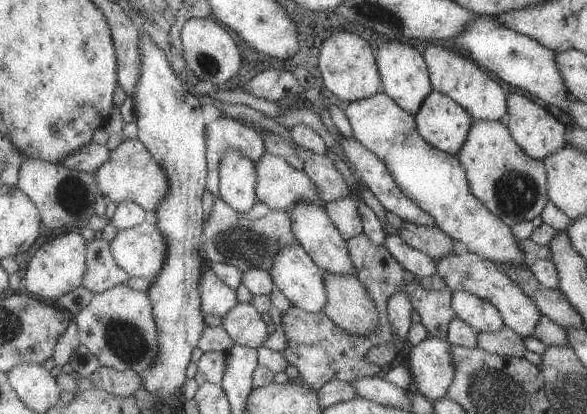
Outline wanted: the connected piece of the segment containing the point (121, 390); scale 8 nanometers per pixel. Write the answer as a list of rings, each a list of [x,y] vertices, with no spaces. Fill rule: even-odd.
[[[102,366],[93,376],[89,377],[93,387],[115,396],[127,398],[134,396],[139,389],[144,387],[143,377],[139,372],[121,372],[111,367]]]

